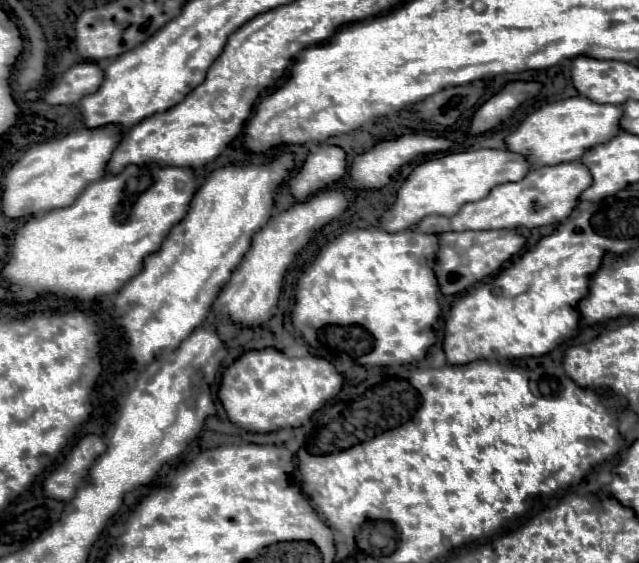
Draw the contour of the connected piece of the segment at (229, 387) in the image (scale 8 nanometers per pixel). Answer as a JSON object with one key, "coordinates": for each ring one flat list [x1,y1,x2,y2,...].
{"coordinates":[[276,348,250,350,222,374,218,396,228,418,250,432,272,432,278,428,296,428,320,410,320,406,342,390,344,376,336,366,320,356,288,358]]}

